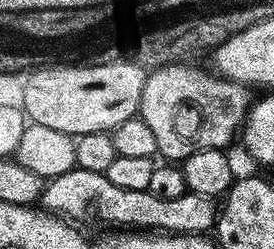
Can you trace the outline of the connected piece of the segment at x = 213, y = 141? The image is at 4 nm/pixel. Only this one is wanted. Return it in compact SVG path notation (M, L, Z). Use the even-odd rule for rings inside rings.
M192 63L168 64L165 68L154 68L145 77L139 115L143 122L155 134L157 151L169 162L184 162L195 150L228 149L233 139L238 139L245 118L251 107L250 89L246 85L226 80L224 76L212 71L204 72L201 68L192 68Z

